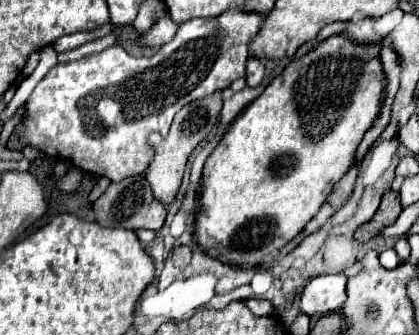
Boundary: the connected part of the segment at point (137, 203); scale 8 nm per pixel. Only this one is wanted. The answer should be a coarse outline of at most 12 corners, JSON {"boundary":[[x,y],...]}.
{"boundary":[[140,176],[112,182],[94,202],[96,222],[158,230],[166,206]]}

